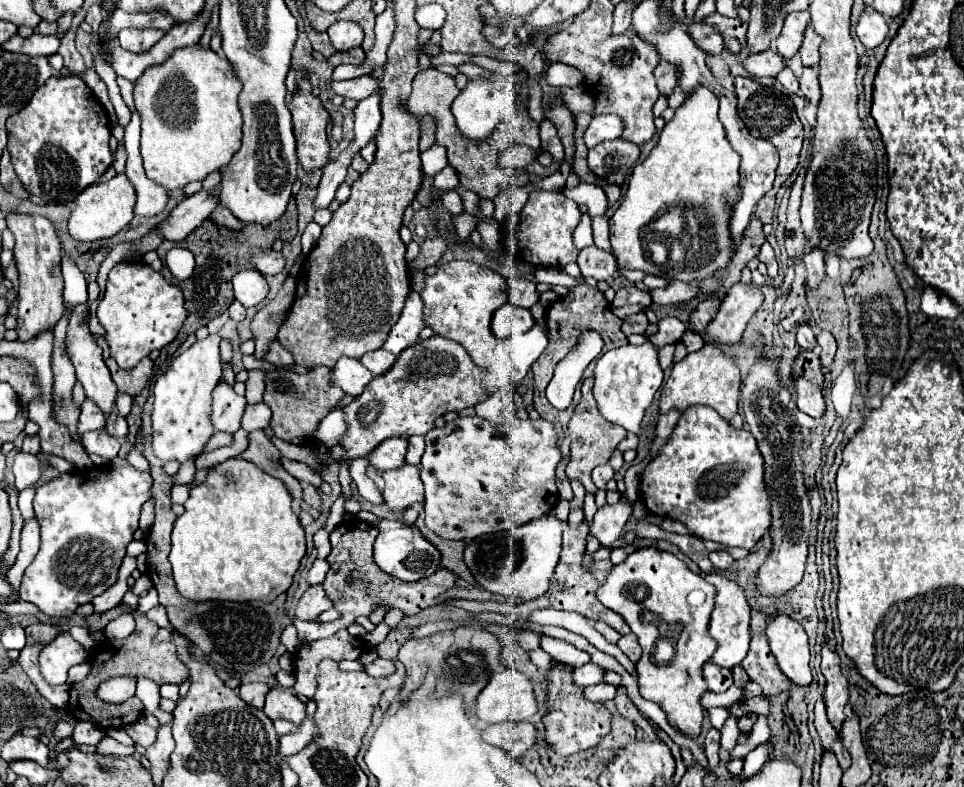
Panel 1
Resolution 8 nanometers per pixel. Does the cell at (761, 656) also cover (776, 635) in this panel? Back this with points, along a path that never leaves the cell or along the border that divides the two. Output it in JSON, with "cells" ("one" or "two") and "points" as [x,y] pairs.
{"cells":"two","points":[[762,630],[767,636],[771,653],[777,660],[781,671],[790,679],[791,683]]}

